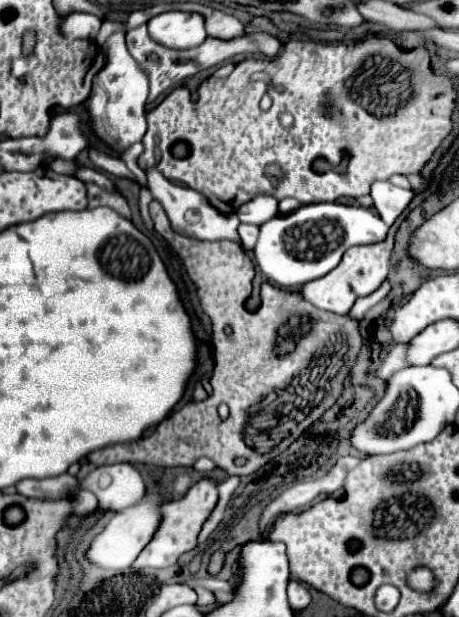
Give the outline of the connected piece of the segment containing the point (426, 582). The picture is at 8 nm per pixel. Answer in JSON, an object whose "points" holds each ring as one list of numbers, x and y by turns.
{"points":[[415,568,411,574,409,574,409,586,415,588,415,590,433,590,433,574,431,570,427,568]]}

